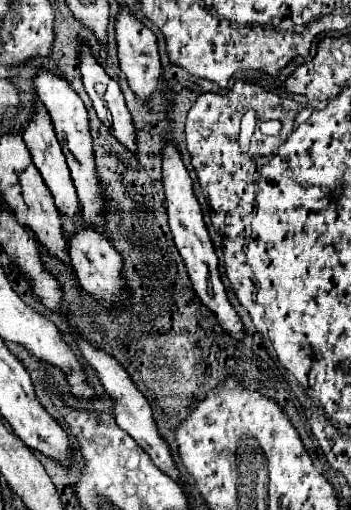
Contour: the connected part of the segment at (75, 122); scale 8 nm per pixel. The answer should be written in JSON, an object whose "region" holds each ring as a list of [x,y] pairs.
{"region":[[[38,67],[32,83],[36,87],[36,93],[38,93],[40,101],[46,105],[46,109],[52,117],[56,137],[60,141],[62,153],[66,155],[66,163],[70,167],[72,181],[76,185],[78,199],[80,199],[80,205],[84,209],[86,221],[90,221],[92,227],[102,227],[104,221],[102,221],[102,217],[98,217],[98,213],[104,211],[104,195],[100,191],[98,175],[96,175],[96,167],[94,167],[94,153],[92,153],[92,139],[90,139],[90,131],[88,131],[86,107],[84,107],[82,99],[78,97],[78,93],[72,89],[70,81],[64,79],[62,75],[58,75],[58,73],[50,71],[48,67]]]}

